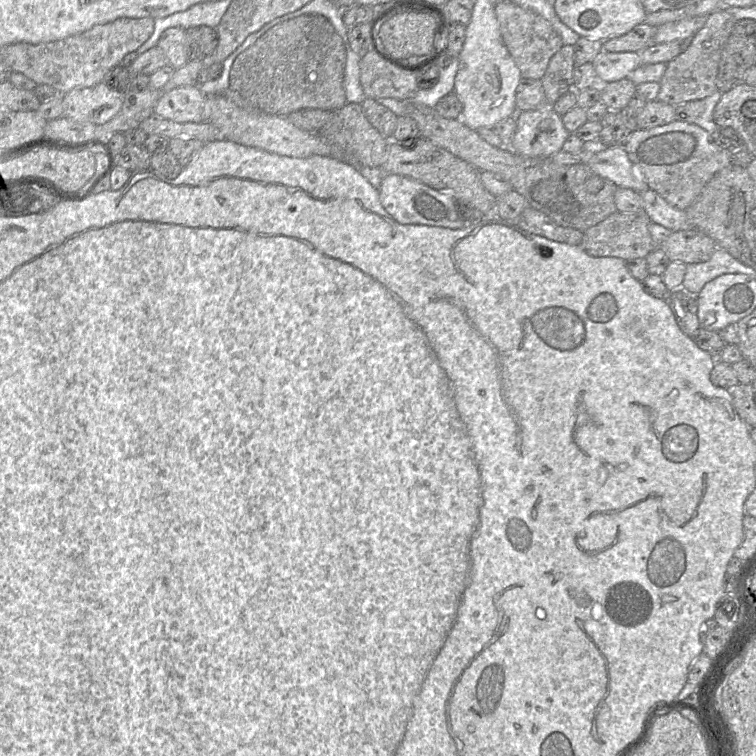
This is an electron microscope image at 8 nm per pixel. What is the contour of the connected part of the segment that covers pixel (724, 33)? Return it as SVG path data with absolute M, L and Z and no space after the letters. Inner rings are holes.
M717 9L707 15L703 27L691 38L681 44L681 53L666 64L660 80L657 100L674 107L694 100L704 100L716 91L716 78L722 50L732 31L736 19L727 9Z

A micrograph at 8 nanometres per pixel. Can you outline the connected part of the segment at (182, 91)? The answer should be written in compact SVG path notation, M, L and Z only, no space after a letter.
M197 86L178 87L161 96L154 115L176 123L203 122L206 99Z

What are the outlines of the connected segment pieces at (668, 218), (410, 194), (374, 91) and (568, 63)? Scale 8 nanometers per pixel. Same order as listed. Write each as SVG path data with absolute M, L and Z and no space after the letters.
M648 189L639 193L644 203L644 213L651 222L659 224L671 232L694 229L689 227L685 210L679 210L670 206L653 190Z
M385 174L379 186L379 199L385 211L398 223L461 229L469 226L457 213L455 197L421 182L396 174Z
M369 51L360 59L360 81L366 98L412 100L419 90L417 73L399 69Z
M563 45L551 58L548 68L541 79L547 105L553 104L563 94L573 89L574 46Z

